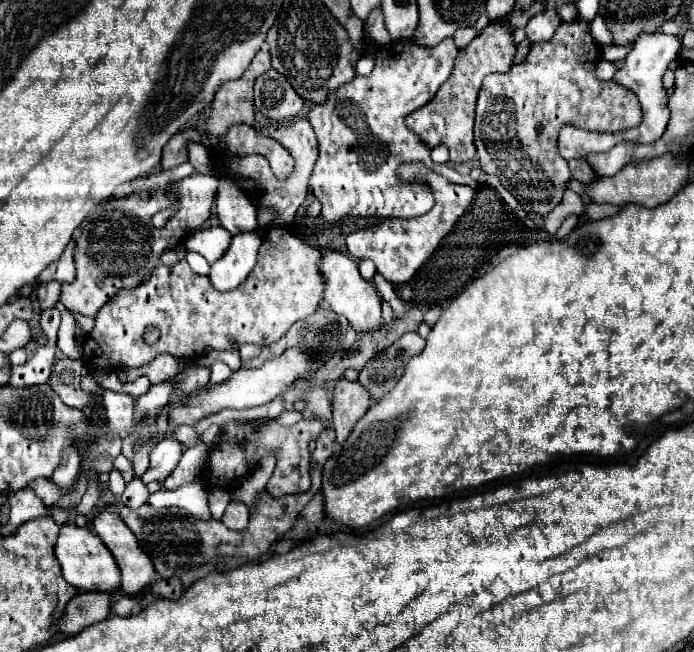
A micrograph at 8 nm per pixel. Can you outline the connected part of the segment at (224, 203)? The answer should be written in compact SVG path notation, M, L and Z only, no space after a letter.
M221 180L215 202L221 226L233 236L257 228L255 204L235 182Z

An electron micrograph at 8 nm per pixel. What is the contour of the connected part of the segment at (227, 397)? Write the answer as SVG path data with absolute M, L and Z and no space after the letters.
M289 348L285 350L279 358L265 362L261 368L255 370L247 370L247 368L239 368L237 372L231 374L231 378L211 390L201 390L197 394L197 398L185 408L185 406L173 406L169 412L169 418L173 424L195 424L199 418L219 412L223 408L249 408L249 406L261 406L267 404L269 400L273 400L275 396L279 396L283 392L285 386L291 386L297 378L301 378L307 370L311 368L311 358L309 358L309 350L303 348Z

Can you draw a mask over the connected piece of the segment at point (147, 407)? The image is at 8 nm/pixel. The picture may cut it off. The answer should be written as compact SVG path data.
M167 378L159 384L151 384L151 388L145 394L135 398L135 418L145 420L155 416L157 410L169 402L173 392L177 392L175 378Z

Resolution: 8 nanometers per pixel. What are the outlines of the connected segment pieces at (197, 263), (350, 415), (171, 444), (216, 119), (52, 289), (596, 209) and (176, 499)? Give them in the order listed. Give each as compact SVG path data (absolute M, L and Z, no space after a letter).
M187 252L185 260L189 262L189 266L195 270L196 274L209 274L209 262L201 256L201 254L195 254L195 252Z
M345 378L337 380L333 390L333 428L337 432L337 442L343 444L359 418L369 410L371 396L359 382L349 382Z
M165 438L163 442L159 442L153 452L151 452L151 460L149 460L149 468L147 472L141 476L143 484L149 482L159 482L163 484L165 478L175 470L175 466L179 464L179 458L183 454L183 446L173 440L173 438Z
M263 46L257 56L253 58L251 66L245 74L237 80L237 84L221 84L217 90L209 116L205 122L207 136L223 136L227 128L233 124L255 124L255 108L253 108L253 84L257 76L271 68L271 54L269 48Z
M45 282L45 284L39 284L37 290L35 290L41 308L55 306L55 302L59 300L59 292L61 292L61 284L59 282Z
M589 202L589 204L585 206L585 216L591 218L591 220L599 220L599 218L605 218L605 216L609 216L609 214L617 214L617 210L619 210L619 208L609 208L609 206L603 206L603 204L593 204L593 202Z
M201 482L185 484L177 490L159 490L150 494L148 502L155 510L171 507L185 508L203 522L213 520L209 504L207 504L207 490Z

